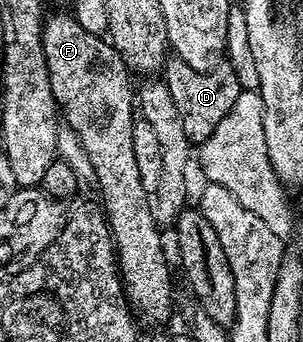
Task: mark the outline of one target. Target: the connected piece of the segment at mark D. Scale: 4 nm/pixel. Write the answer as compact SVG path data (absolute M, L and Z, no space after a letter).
M172 55L167 58L162 68L162 81L167 85L174 104L178 107L178 113L182 117L183 130L192 143L203 143L214 135L214 127L230 115L230 107L238 100L242 92L239 80L235 72L225 71L200 72L190 67L178 56Z

